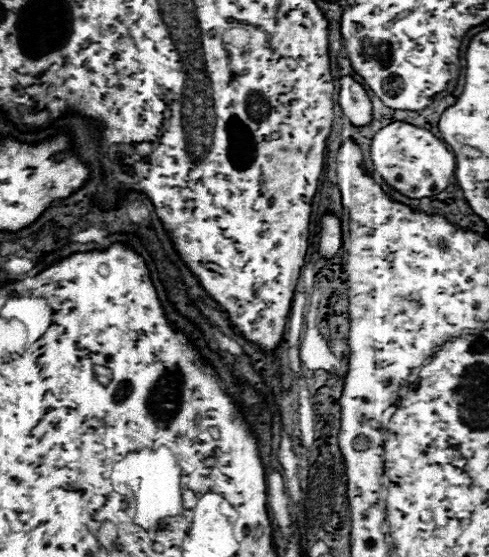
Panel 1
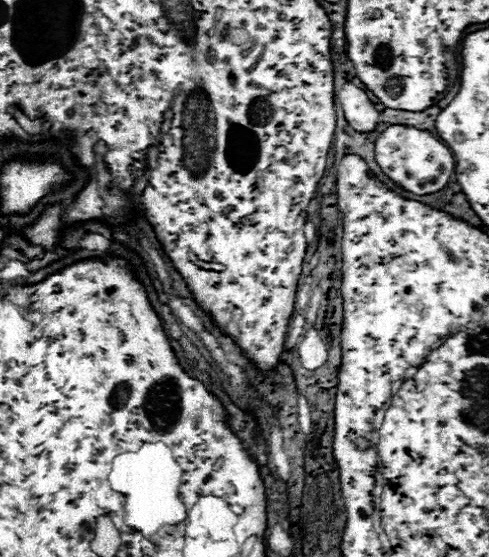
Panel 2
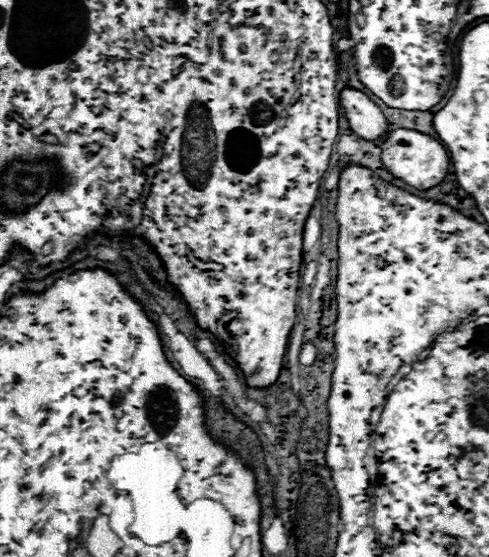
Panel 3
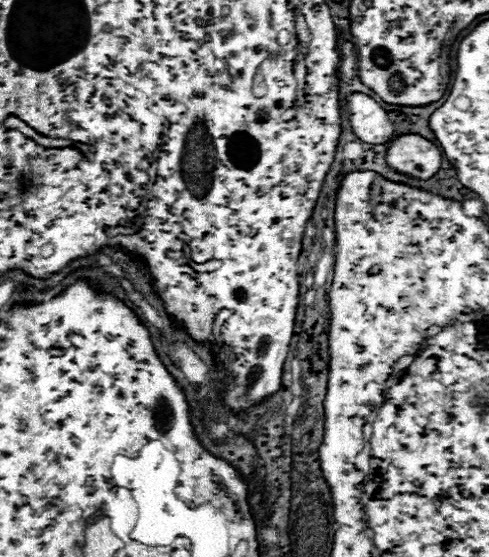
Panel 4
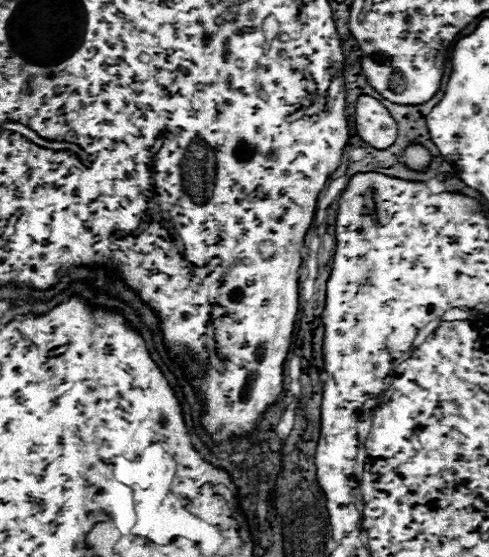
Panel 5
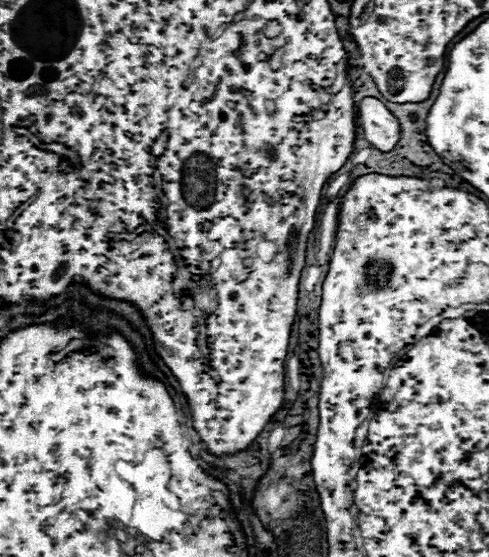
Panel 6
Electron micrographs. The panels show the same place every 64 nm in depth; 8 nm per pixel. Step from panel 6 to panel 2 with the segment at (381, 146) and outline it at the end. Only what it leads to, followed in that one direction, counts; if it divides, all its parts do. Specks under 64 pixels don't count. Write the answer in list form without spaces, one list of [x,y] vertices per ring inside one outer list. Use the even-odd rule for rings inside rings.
[[[344,82],[336,100],[348,120],[348,124],[358,132],[370,132],[378,124],[378,110],[366,96],[366,92],[352,82]]]

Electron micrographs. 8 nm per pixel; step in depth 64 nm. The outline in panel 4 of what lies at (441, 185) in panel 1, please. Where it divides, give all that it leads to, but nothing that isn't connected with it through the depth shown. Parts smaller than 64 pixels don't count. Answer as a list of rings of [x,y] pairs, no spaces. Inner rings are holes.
[[[402,134],[388,142],[386,162],[400,174],[430,180],[442,166],[442,152],[424,136]]]

